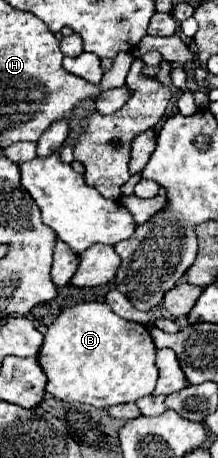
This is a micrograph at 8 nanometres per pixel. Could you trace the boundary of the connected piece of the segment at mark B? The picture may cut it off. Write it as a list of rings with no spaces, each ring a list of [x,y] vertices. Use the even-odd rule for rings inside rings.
[[[84,302],[66,308],[48,328],[38,362],[48,376],[46,392],[54,398],[108,408],[154,392],[158,380],[154,354],[156,348],[146,326],[122,320],[106,302]]]

